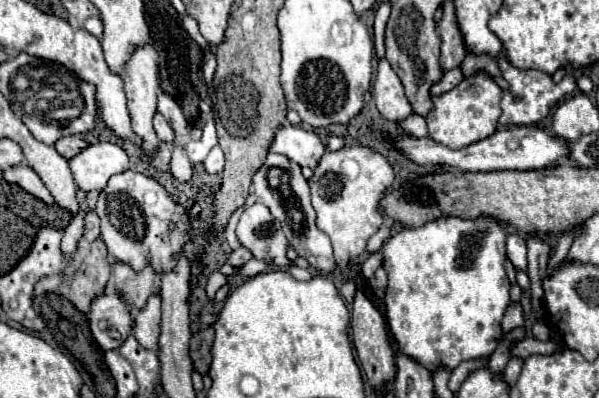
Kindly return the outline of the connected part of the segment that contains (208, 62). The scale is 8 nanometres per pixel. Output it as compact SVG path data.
M206 53L203 59L202 73L208 86L212 87L212 81L217 68L217 60L212 53Z

